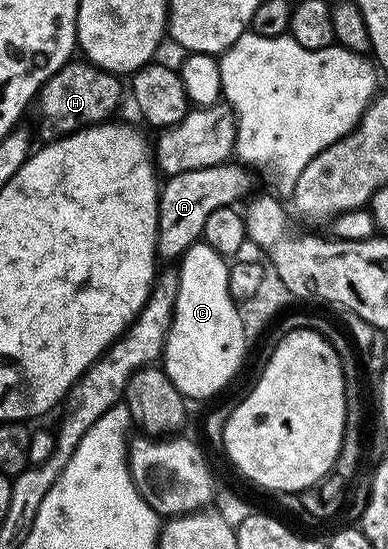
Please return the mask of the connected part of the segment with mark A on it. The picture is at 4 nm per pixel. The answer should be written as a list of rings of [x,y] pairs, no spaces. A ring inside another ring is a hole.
[[[227,162],[169,177],[158,193],[158,260],[177,261],[203,239],[205,223],[214,210],[245,201],[252,192],[249,175],[241,163]]]

